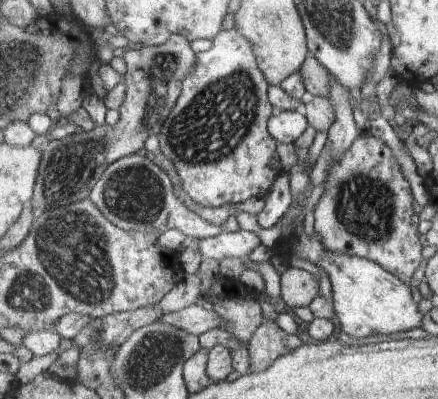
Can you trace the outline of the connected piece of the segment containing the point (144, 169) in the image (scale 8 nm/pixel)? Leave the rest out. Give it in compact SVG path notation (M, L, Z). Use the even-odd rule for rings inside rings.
M132 154L114 162L103 178L93 188L90 199L106 214L106 217L119 228L132 231L148 231L153 228L165 232L169 228L177 228L189 237L199 240L216 237L219 233L239 230L239 222L229 214L222 226L214 226L201 219L189 210L173 195L173 184L157 164L147 156Z

